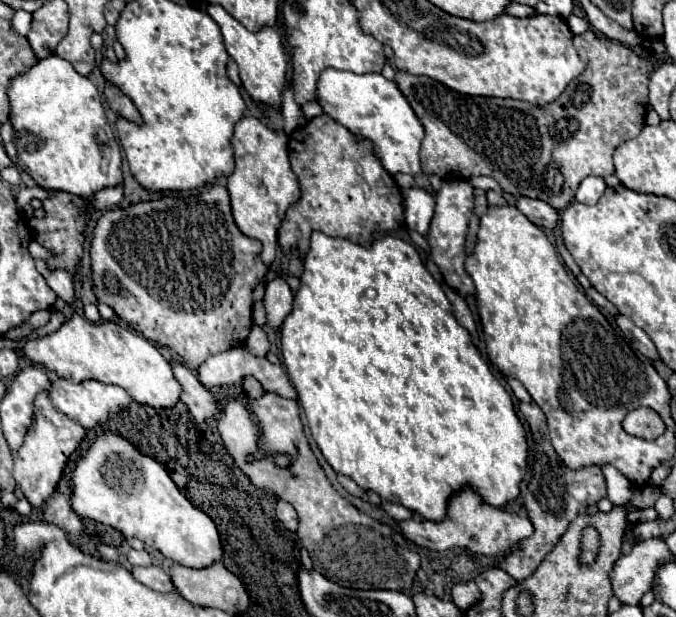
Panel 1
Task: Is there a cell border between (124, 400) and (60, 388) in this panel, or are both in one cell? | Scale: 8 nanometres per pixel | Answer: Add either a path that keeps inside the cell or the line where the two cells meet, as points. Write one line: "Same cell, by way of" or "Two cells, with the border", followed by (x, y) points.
Same cell, by way of (122, 400), (100, 408), (69, 388)

